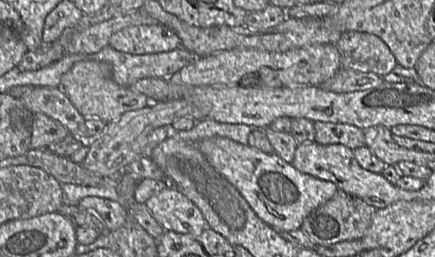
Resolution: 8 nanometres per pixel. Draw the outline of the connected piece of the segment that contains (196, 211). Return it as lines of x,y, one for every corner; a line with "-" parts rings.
172,185
154,194
145,205
164,231
200,235
208,228
200,209

